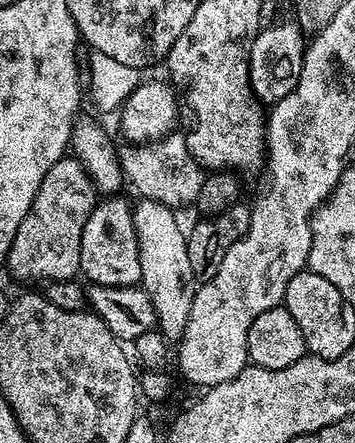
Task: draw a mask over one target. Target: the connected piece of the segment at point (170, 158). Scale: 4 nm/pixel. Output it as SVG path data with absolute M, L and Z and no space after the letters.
M173 131L154 142L126 147L120 152L120 163L128 184L133 185L140 198L157 200L172 209L194 204L206 176L204 168L189 153L187 138L182 132Z

